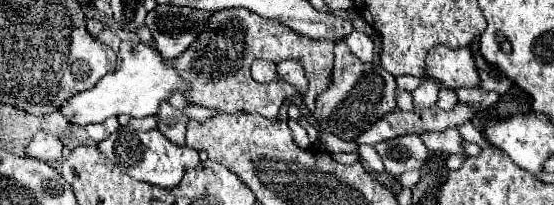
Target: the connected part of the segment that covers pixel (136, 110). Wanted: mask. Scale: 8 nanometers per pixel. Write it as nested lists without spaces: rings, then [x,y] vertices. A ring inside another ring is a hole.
[[[136,38],[122,40],[118,54],[122,58],[122,64],[114,72],[106,74],[106,78],[102,78],[92,90],[76,94],[62,106],[60,112],[72,124],[88,126],[88,124],[104,122],[104,120],[108,120],[112,116],[120,116],[120,114],[128,114],[134,118],[154,116],[158,112],[160,104],[168,102],[174,92],[180,92],[184,96],[184,92],[190,90],[190,86],[186,86],[186,82],[182,82],[182,76],[178,74],[178,70],[174,70],[174,64],[172,64],[174,60],[164,58],[162,52],[158,52],[154,44],[146,44]]]

